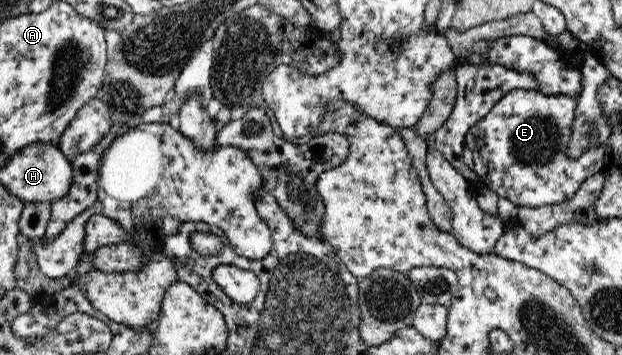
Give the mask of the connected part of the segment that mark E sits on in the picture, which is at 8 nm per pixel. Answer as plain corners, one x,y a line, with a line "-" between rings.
513,89
508,91
494,107
479,119
468,131
469,136
463,147
472,150
475,170
486,177
486,185
498,197
510,200
520,207
536,208
551,204
562,204
574,197
579,187
604,165
604,147
592,145
580,157
570,158
566,147
570,143
572,122
575,116
577,97
567,95
546,95
534,89

